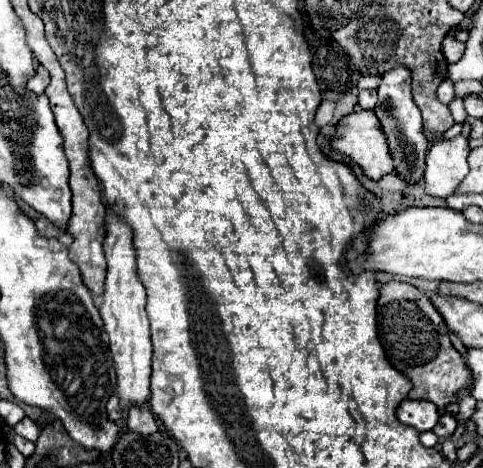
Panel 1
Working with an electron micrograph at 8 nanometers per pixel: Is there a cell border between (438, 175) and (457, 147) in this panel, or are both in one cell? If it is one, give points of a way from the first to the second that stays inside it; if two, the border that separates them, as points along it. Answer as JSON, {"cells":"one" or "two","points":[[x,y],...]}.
{"cells":"one","points":[[450,162]]}

